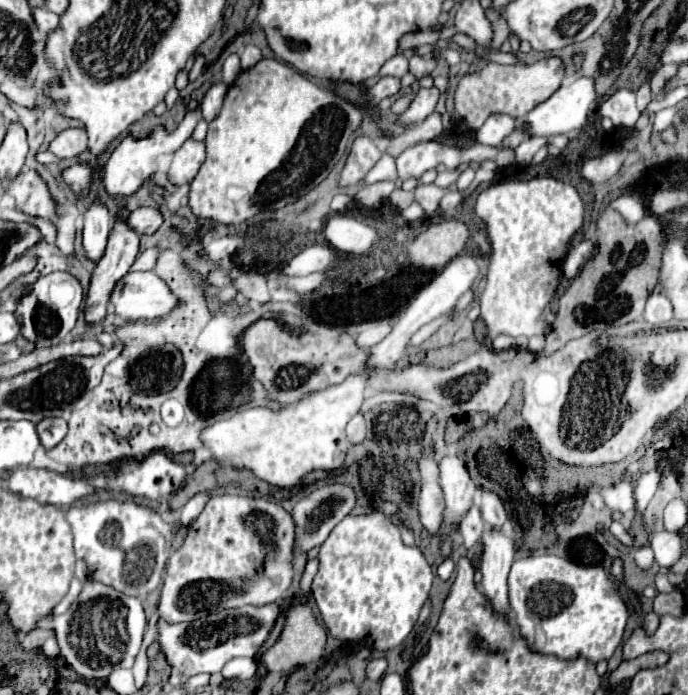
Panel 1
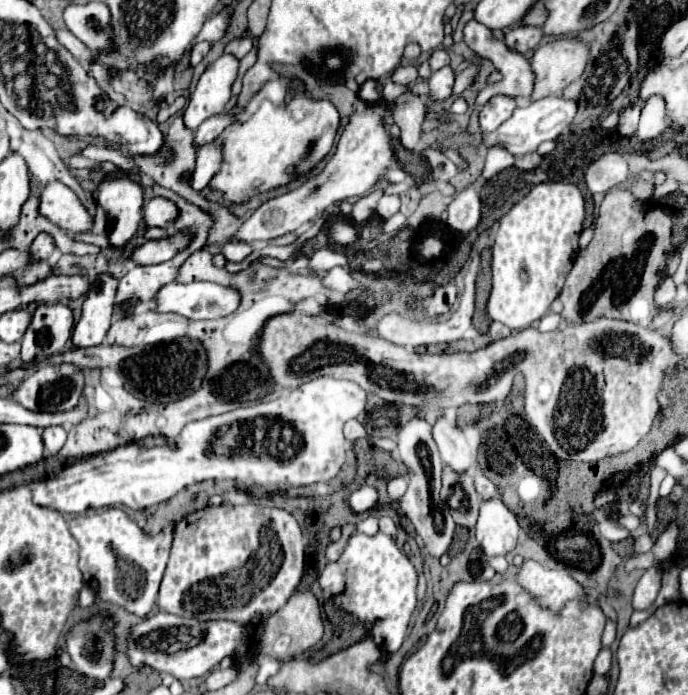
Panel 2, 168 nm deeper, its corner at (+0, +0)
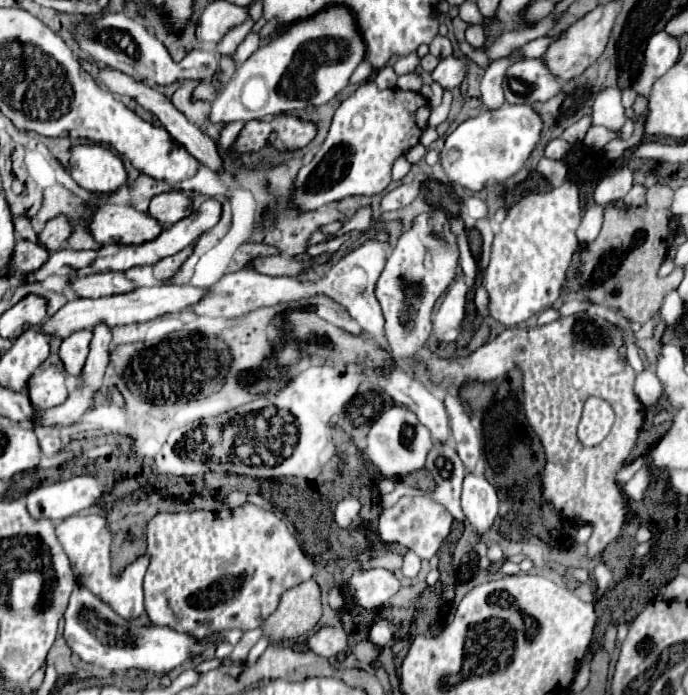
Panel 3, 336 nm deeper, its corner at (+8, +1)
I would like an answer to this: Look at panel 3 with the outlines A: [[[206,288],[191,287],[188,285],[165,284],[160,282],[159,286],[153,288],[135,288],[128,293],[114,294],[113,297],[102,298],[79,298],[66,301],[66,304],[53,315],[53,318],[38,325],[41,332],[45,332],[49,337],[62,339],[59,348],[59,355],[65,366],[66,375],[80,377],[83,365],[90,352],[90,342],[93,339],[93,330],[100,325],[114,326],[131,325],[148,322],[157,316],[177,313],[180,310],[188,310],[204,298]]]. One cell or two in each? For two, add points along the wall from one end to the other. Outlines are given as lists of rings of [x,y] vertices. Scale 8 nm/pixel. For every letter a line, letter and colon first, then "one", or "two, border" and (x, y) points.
A: two, border (92, 330), (88, 328), (78, 329), (62, 339)

